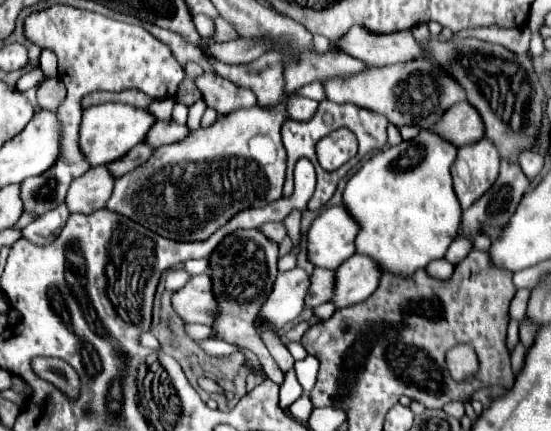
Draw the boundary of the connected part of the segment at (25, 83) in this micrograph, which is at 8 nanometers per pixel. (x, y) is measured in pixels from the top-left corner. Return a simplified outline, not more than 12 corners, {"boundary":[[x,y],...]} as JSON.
{"boundary":[[40,68],[19,78],[16,89],[24,92],[46,78]]}

